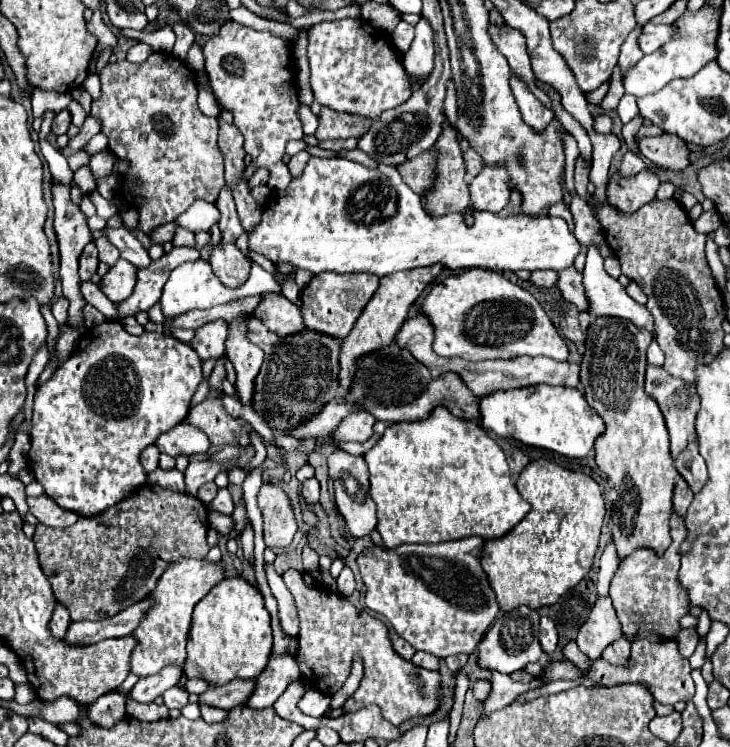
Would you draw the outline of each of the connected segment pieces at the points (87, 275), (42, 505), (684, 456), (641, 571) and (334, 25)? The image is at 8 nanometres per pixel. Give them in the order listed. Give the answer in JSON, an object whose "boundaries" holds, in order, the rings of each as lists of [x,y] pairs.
{"boundaries":[[[[90,242],[80,256],[80,280],[90,280],[98,270],[98,262],[98,250],[94,242]]],[[[40,496],[40,498],[28,498],[30,512],[38,518],[38,522],[52,526],[52,528],[68,528],[78,520],[76,512],[68,512],[60,508],[52,498]]],[[[690,442],[688,448],[678,456],[676,470],[684,476],[684,480],[688,482],[688,486],[692,488],[694,494],[698,494],[702,490],[704,482],[708,480],[708,470],[706,470],[704,458],[698,452],[696,442]]],[[[676,512],[672,514],[672,544],[664,554],[658,554],[652,548],[636,548],[634,554],[622,558],[612,584],[610,596],[614,600],[616,616],[620,628],[624,630],[624,638],[628,642],[638,640],[666,640],[676,638],[682,630],[680,618],[690,612],[688,596],[680,590],[678,570],[680,570],[680,546],[688,538],[688,530],[684,526],[684,518]]],[[[344,18],[334,22],[320,22],[308,28],[308,58],[310,58],[310,86],[314,98],[322,106],[338,112],[352,112],[378,118],[382,110],[406,102],[412,88],[406,82],[400,58],[392,54],[388,36],[380,34],[364,18]]]]}

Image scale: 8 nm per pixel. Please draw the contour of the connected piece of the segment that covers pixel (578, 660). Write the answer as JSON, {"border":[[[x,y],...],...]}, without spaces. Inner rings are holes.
{"border":[[[568,642],[568,644],[564,646],[562,654],[564,654],[564,658],[566,658],[566,660],[574,662],[578,668],[584,668],[584,666],[588,666],[588,658],[586,658],[586,656],[580,652],[580,648],[578,648],[574,642]]]}

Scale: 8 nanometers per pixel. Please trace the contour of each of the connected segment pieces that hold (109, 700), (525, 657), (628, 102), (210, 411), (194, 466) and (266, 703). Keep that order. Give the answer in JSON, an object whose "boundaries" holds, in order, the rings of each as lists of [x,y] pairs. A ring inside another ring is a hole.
{"boundaries":[[[[108,692],[100,696],[88,708],[88,717],[91,721],[97,721],[102,728],[112,728],[116,722],[120,722],[126,716],[126,710],[124,710],[126,696],[128,694],[118,694],[118,692]]],[[[518,606],[512,612],[504,612],[496,618],[496,622],[490,626],[486,632],[482,644],[480,644],[480,654],[478,654],[478,664],[488,668],[488,670],[498,670],[504,674],[510,674],[514,670],[522,670],[528,662],[538,662],[544,654],[536,634],[538,634],[538,612],[528,608],[528,606]]],[[[624,94],[620,104],[618,104],[618,114],[622,120],[632,120],[638,116],[638,104],[636,104],[636,98],[630,96],[630,94]]],[[[210,396],[208,400],[196,404],[188,412],[188,422],[192,426],[200,426],[204,434],[208,434],[208,440],[212,446],[226,446],[226,444],[250,444],[248,432],[238,424],[236,418],[232,418],[220,400]]],[[[190,460],[188,468],[184,470],[184,482],[186,482],[186,494],[196,496],[198,488],[210,480],[216,478],[216,474],[220,470],[230,470],[232,466],[236,466],[236,460],[232,462],[210,462],[210,460]]],[[[270,656],[268,666],[260,676],[256,676],[256,686],[250,698],[246,700],[248,708],[270,708],[278,696],[286,690],[286,686],[298,680],[300,670],[294,656]]]]}

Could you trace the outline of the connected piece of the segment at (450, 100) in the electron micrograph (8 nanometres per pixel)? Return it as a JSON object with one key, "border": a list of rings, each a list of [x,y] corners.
{"border":[[[450,80],[448,82],[448,88],[446,88],[446,100],[444,100],[444,112],[448,114],[448,122],[454,126],[456,124],[456,90],[454,90],[454,82]]]}

